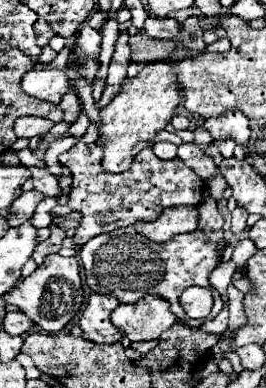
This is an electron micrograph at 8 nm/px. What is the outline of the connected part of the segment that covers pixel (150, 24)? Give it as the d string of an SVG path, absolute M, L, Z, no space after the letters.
M147 16L143 32L151 38L159 40L173 40L179 32L179 22L173 18L157 18L157 16Z

